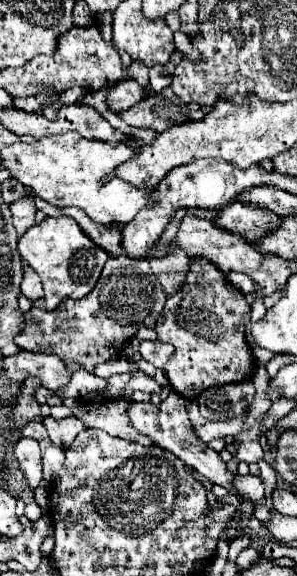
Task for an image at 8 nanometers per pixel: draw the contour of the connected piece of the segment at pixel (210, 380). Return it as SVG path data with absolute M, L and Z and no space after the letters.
M205 259L191 261L187 285L167 297L165 309L155 325L159 341L175 347L175 353L165 363L165 373L171 387L185 399L195 399L207 387L251 379L255 359L245 341L249 317L251 307L247 305L245 295L233 287L215 265Z

